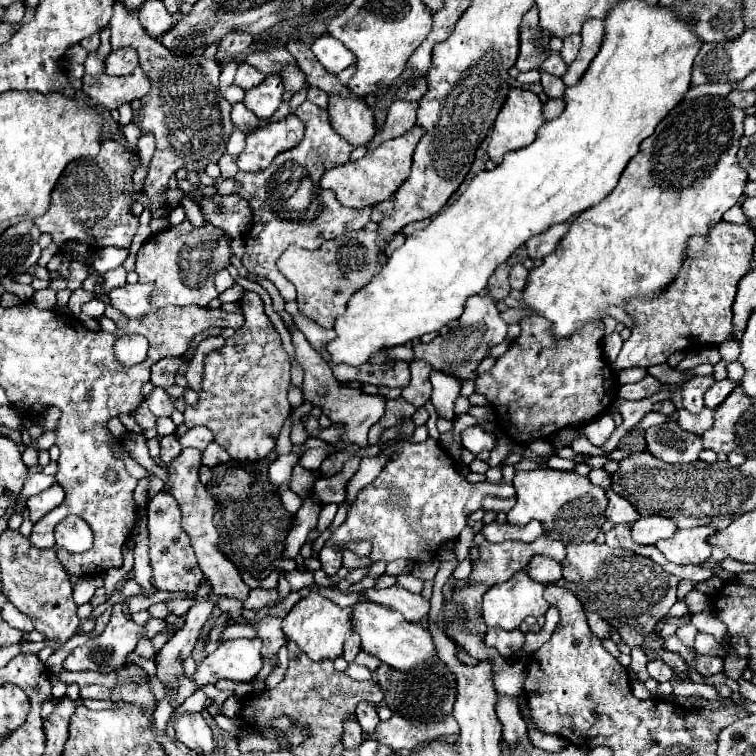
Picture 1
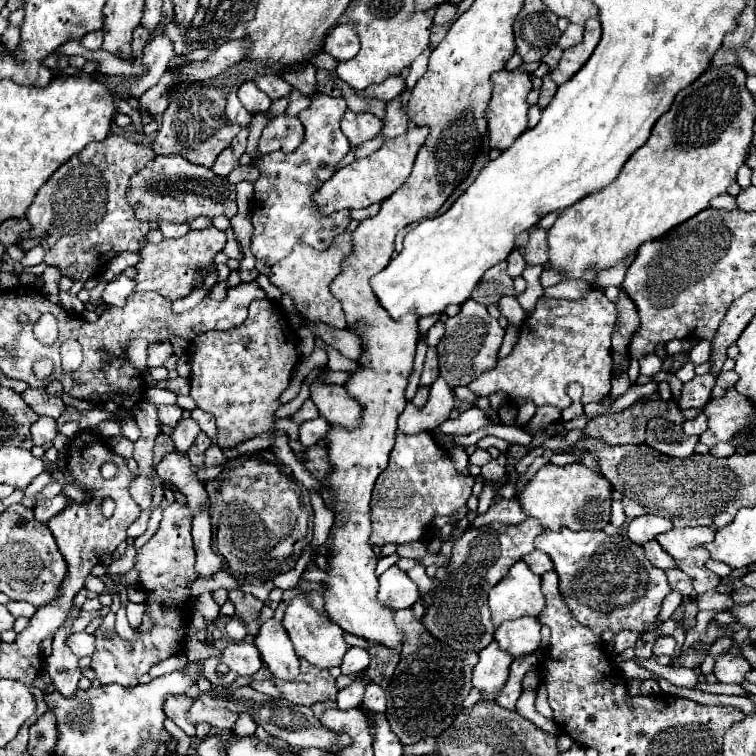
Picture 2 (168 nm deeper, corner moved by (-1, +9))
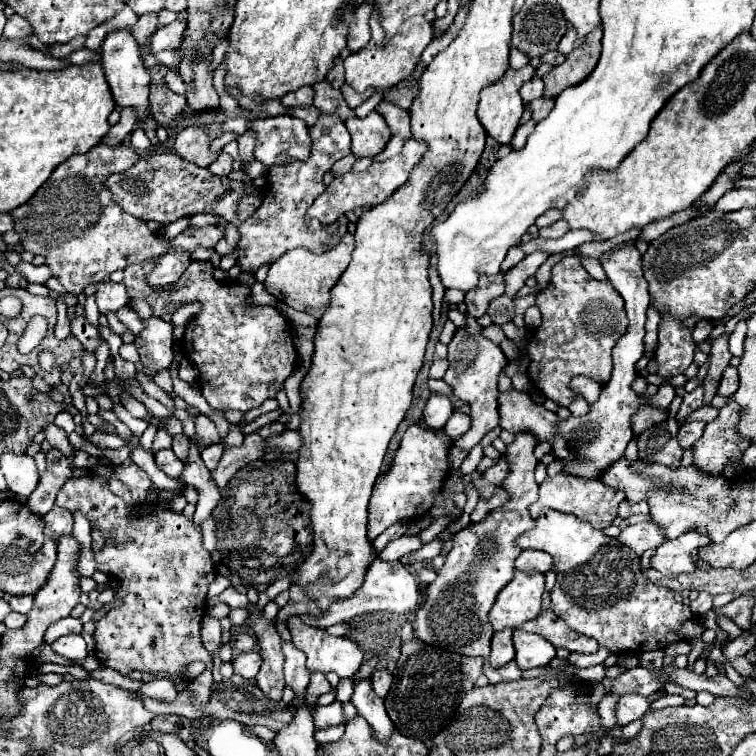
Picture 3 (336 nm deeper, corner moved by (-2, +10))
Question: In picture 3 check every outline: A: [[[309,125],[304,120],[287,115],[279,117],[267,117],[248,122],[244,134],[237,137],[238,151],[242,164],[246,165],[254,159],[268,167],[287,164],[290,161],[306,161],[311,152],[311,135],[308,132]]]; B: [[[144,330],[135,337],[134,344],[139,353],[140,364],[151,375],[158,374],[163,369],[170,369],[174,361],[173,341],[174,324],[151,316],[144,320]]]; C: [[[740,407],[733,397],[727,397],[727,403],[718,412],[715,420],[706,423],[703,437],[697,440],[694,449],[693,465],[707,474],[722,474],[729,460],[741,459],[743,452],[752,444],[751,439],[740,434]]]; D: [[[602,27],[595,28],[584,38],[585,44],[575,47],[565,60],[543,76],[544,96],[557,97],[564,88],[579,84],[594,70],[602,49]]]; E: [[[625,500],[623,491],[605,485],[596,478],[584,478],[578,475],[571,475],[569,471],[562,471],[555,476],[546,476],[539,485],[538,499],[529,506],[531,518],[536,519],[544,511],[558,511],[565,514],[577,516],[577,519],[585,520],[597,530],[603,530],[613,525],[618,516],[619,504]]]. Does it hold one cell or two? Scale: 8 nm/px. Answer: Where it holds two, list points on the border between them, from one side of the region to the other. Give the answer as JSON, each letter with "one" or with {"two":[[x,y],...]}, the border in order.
{"A":{"two":[[247,129],[249,128],[255,135],[253,150],[255,158]]},"B":"one","C":"one","D":"one","E":"one"}

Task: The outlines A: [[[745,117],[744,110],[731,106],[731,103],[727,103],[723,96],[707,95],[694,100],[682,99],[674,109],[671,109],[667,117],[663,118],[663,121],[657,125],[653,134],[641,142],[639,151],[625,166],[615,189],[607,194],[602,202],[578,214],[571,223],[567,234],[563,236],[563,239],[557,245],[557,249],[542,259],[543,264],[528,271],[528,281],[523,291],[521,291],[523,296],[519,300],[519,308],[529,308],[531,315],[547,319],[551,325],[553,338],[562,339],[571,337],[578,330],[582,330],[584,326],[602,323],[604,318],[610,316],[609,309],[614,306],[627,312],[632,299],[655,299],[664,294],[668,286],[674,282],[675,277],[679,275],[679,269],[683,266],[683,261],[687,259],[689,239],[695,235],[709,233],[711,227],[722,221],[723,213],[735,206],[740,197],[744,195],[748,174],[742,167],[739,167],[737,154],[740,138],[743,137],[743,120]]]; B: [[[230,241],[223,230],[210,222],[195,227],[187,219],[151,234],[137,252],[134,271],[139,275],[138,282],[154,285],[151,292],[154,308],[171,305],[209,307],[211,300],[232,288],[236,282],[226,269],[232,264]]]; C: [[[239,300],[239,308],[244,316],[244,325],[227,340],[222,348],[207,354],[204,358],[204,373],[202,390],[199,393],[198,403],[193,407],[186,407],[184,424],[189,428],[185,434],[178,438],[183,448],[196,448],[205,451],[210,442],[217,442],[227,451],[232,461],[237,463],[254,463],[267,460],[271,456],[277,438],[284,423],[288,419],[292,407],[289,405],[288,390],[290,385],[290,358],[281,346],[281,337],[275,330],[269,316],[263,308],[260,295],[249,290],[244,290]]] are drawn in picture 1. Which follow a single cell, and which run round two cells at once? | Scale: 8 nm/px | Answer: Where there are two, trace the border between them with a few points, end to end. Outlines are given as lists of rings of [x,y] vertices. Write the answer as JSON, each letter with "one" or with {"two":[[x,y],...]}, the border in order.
{"A":"one","B":{"two":[[225,268],[221,268],[212,278],[214,287],[219,294]]},"C":{"two":[[189,429],[195,426],[204,426],[213,435],[214,440]]}}

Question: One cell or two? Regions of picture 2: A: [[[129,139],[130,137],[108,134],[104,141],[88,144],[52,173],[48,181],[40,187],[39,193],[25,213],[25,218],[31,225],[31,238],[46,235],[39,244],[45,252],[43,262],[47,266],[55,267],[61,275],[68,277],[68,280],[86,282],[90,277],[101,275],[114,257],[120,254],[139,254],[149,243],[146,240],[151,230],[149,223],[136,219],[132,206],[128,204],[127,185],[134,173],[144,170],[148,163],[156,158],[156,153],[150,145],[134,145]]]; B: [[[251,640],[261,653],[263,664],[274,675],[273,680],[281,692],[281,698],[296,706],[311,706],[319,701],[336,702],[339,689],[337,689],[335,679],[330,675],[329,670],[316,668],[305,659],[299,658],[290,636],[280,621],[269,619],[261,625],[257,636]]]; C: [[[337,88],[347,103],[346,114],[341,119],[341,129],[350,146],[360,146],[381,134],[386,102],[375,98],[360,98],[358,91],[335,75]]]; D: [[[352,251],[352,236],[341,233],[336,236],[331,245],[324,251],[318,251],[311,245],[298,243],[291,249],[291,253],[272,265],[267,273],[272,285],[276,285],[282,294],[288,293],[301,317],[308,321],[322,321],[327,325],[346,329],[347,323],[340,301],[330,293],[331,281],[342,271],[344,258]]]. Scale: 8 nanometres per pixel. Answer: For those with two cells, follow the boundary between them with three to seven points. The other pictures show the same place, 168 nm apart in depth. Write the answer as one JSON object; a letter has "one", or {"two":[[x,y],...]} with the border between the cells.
{"A":"one","B":{"two":[[301,659],[298,673],[294,680],[274,678]]},"C":{"two":[[347,110],[370,112],[382,120]]},"D":"one"}

